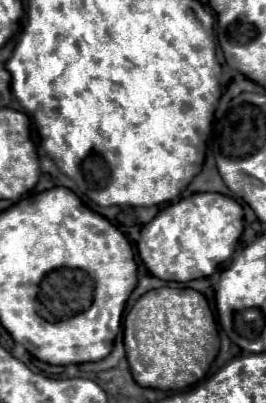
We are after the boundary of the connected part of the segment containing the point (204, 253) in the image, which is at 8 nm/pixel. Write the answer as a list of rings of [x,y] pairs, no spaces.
[[[214,192],[190,194],[174,204],[168,204],[152,222],[142,228],[137,250],[150,274],[156,278],[190,282],[212,276],[218,264],[229,260],[240,241],[238,238],[242,230],[244,214],[236,200]]]

